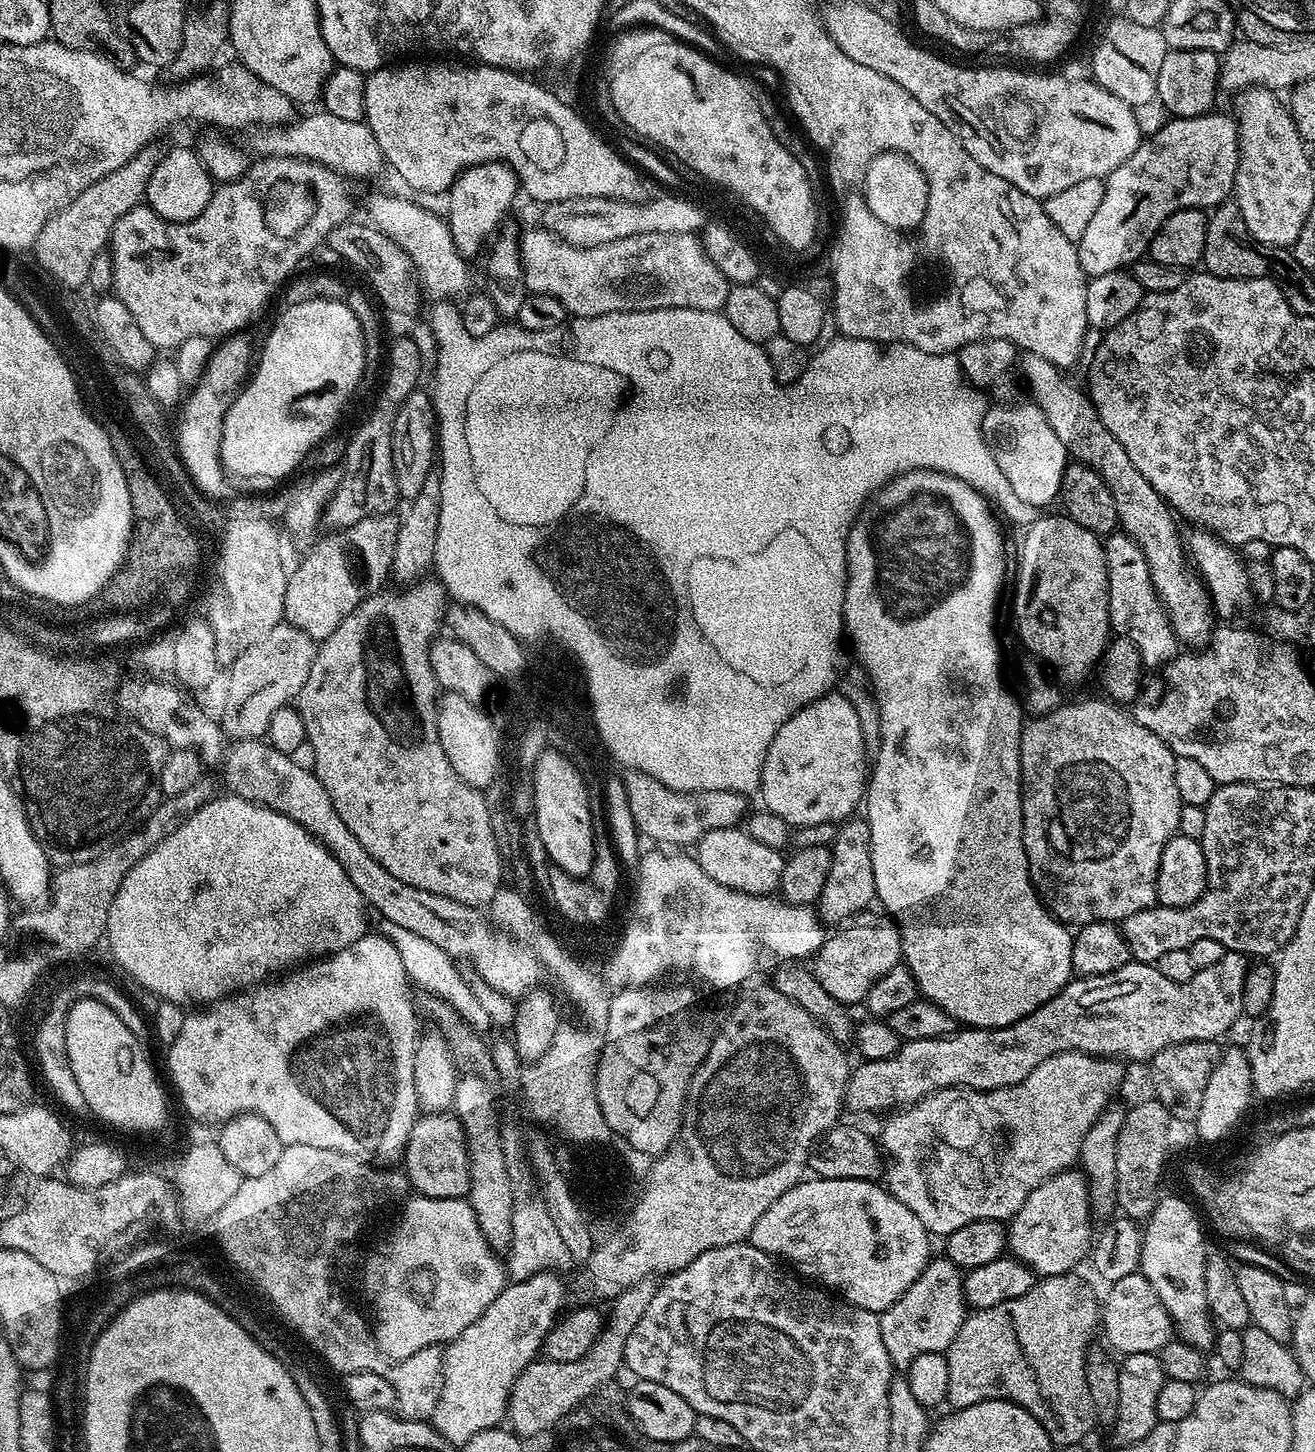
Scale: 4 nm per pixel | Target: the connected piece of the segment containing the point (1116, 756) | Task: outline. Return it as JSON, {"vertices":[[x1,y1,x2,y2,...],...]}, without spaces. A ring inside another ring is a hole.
{"vertices":[[1107,699,1080,700,1077,704,1065,703,1053,712,1046,712,1029,719,1024,726,1020,739,1020,797,1022,798,1022,842,1028,859,1028,873,1036,893,1040,896,1045,908,1065,926,1079,926,1090,922,1121,922,1139,917,1140,912,1157,903,1156,879,1158,866,1162,862,1162,850,1166,850,1166,842,1177,835,1179,814,1181,810,1178,790,1174,782,1174,762,1176,757,1146,726,1132,719,1127,711,1119,712,1115,703]]}

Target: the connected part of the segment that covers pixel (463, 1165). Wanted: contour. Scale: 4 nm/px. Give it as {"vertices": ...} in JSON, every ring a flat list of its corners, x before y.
{"vertices":[[432,1110,429,1116,417,1115,406,1142,402,1157,402,1171,408,1183,419,1195,430,1198,467,1197,470,1178,468,1144,464,1141,464,1127,448,1110]]}

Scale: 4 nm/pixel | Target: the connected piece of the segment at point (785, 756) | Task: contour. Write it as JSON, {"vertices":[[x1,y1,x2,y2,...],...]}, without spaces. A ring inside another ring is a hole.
{"vertices":[[833,690,827,696,820,696,817,700,811,700,802,710,798,710,790,719,782,726,782,730,778,730,778,734,774,734,774,742,770,742,770,750,766,754,766,762,762,766,762,774,760,775,759,795,764,795,763,807,767,811,782,818,793,829,802,826,818,826,819,824,836,824,843,822,853,815,852,812,856,807,861,807,862,801,866,796,868,786,868,777,870,775,870,748,864,745,864,728,860,725,860,716,856,713,856,708,844,696,839,696,839,691]]}

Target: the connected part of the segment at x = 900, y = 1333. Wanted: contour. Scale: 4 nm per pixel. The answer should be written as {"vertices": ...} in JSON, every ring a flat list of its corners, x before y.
{"vertices":[[946,1258,929,1259,922,1274,884,1312,879,1313,882,1326,882,1343,886,1345,886,1354,890,1354,893,1369,906,1370,918,1358,918,1354,927,1352,947,1353,954,1342,958,1330,964,1325,966,1305,964,1303,965,1273,954,1262]]}

